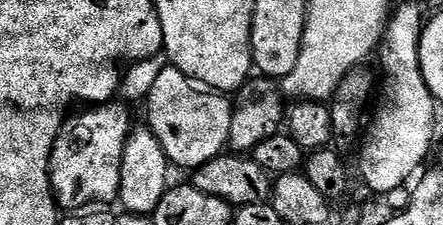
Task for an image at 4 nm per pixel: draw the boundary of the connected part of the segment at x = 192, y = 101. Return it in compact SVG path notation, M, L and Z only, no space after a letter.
M167 67L159 71L147 98L147 128L162 144L163 151L174 166L186 171L198 169L203 163L222 156L229 144L233 103L228 96L198 87L183 71Z

